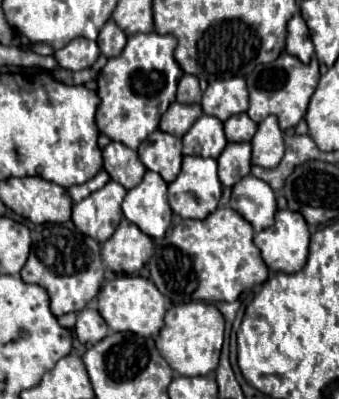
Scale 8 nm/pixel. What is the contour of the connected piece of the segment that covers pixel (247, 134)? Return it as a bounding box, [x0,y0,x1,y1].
[225,112,257,142]

